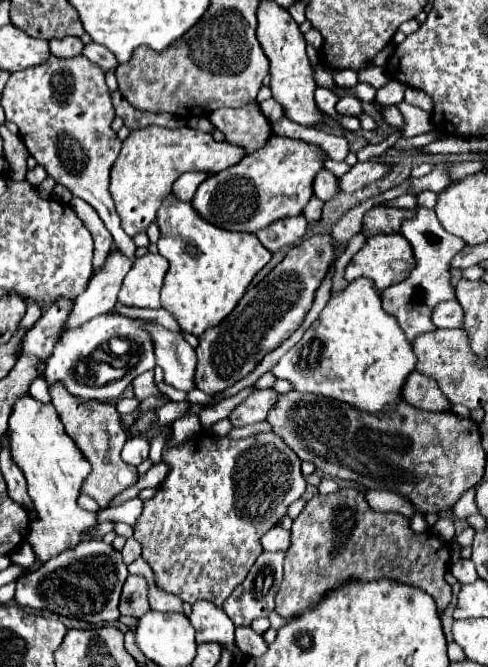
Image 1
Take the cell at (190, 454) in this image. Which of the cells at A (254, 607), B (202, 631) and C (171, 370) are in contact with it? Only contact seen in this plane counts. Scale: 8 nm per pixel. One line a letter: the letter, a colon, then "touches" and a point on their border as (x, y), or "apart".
A: touches (242, 580)
B: touches (208, 601)
C: apart

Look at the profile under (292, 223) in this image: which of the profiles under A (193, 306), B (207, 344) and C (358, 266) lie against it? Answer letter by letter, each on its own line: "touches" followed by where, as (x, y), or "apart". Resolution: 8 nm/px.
A: touches (262, 243)
B: touches (294, 244)
C: apart

